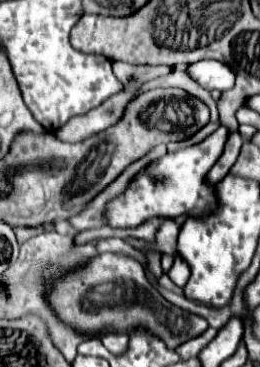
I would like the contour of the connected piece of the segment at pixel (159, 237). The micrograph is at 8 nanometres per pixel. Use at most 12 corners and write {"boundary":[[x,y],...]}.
{"boundary":[[163,220],[153,242],[125,238],[141,252],[175,256],[179,224]]}

